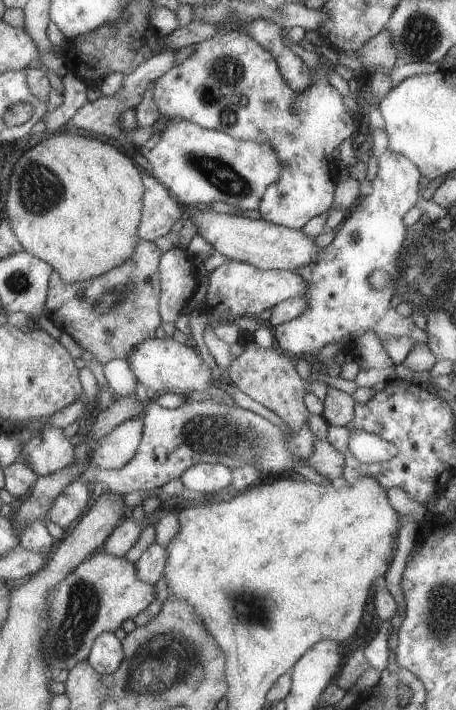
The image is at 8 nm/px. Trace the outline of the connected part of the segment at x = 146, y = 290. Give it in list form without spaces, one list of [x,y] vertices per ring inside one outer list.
[[[141,239],[137,242],[136,252],[132,258],[99,277],[82,282],[65,283],[60,278],[59,272],[53,270],[42,315],[50,318],[56,326],[72,336],[84,350],[89,350],[102,366],[114,359],[127,360],[142,341],[154,339],[156,328],[160,326],[160,322],[163,322],[160,320],[161,314],[158,314],[158,300],[161,298],[160,280],[156,278],[156,274],[161,274],[160,254],[162,252],[158,250],[154,241]]]

